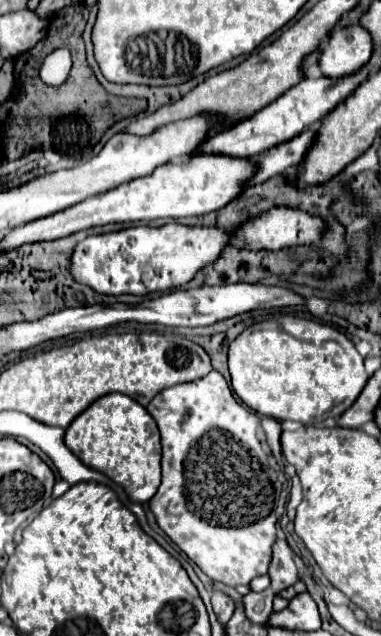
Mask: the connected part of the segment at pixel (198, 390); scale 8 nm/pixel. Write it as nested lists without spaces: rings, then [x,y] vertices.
[[[210,371],[206,377],[196,379],[192,383],[182,383],[182,385],[174,385],[164,389],[162,393],[158,393],[150,405],[148,405],[150,415],[154,417],[154,421],[158,423],[160,435],[162,435],[162,485],[158,487],[156,495],[150,499],[150,509],[156,515],[156,521],[160,525],[160,529],[212,579],[212,581],[220,581],[224,585],[230,587],[238,587],[238,585],[248,585],[254,577],[264,575],[270,567],[272,561],[272,543],[276,539],[276,513],[274,513],[274,491],[276,491],[276,481],[278,475],[276,471],[270,467],[268,463],[268,455],[262,451],[262,445],[258,441],[258,427],[260,427],[260,419],[256,413],[252,413],[248,407],[236,403],[236,397],[232,395],[226,379],[218,373],[218,371]]]

